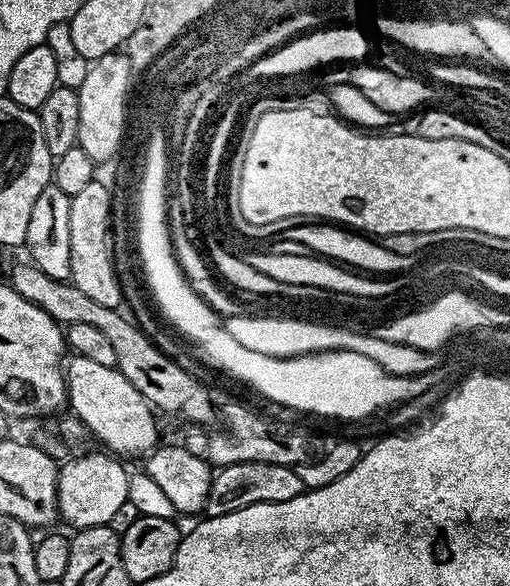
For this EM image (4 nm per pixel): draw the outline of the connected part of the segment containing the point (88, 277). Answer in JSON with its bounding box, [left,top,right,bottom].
[70,180,122,308]

